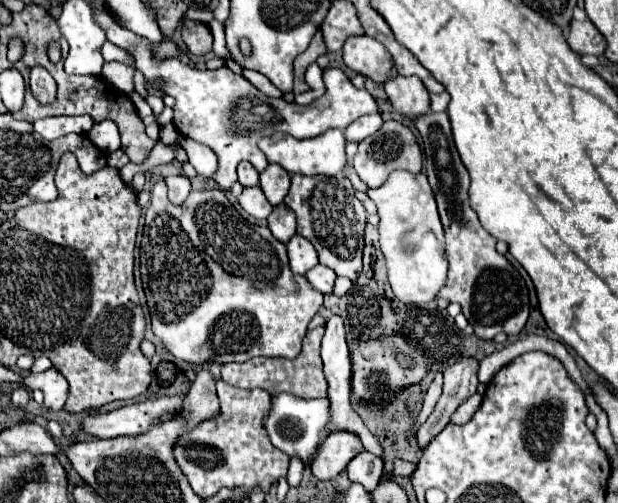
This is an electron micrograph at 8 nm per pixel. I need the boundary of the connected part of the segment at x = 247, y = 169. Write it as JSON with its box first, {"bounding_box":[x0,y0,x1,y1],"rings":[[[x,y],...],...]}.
{"bounding_box":[237,162,259,186],"rings":[[[241,162],[237,166],[237,174],[239,174],[239,182],[243,186],[257,186],[259,184],[259,172],[249,162]]]}

